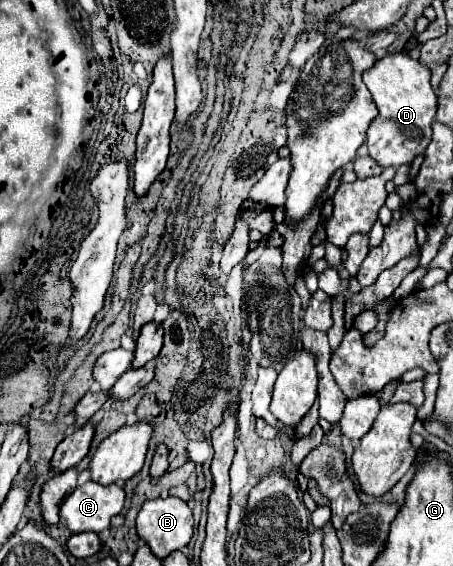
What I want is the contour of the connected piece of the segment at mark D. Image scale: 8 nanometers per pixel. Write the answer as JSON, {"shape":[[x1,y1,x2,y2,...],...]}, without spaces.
{"shape":[[405,51,389,53,383,59,377,59,375,65,363,73,363,81,379,109,379,117,375,117,367,129,367,145,369,155,381,167,411,163,417,155,425,153,431,143,431,123,437,113,437,95,429,79,429,69]]}

